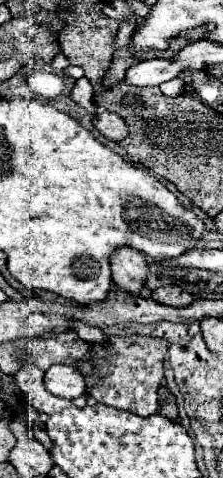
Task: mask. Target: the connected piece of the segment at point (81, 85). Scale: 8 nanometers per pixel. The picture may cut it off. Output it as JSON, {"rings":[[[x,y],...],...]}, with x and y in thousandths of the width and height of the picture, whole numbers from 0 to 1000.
{"rings":[[[359,163],[359,167],[341,167],[341,176],[332,176],[323,192],[314,192],[314,205],[323,205],[341,218],[359,218],[368,226],[386,226],[404,238],[430,234],[430,218],[422,218],[413,188],[422,188],[422,184],[413,184],[404,167]]]}

